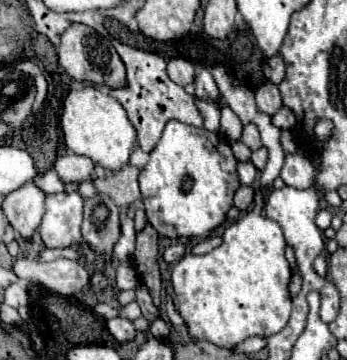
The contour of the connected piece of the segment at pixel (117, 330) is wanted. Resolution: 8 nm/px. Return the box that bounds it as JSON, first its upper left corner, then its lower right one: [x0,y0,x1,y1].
[106,317,136,343]

